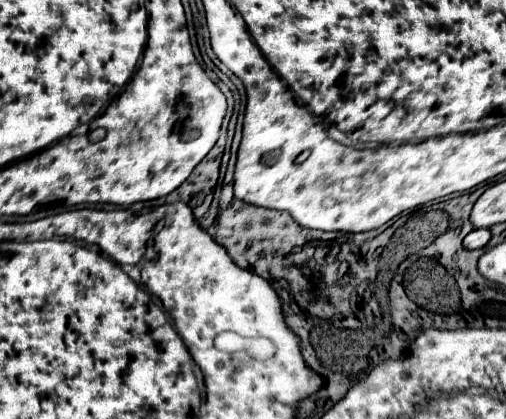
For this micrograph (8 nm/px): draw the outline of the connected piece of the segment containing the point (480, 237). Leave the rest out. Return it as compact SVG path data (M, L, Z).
M474 229L464 237L464 249L482 249L490 241L488 229Z

